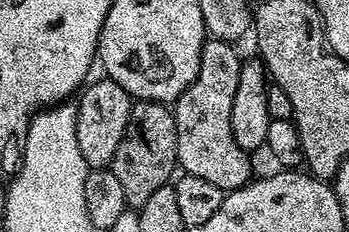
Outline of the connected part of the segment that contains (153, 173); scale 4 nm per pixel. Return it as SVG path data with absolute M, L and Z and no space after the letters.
M134 100L133 115L129 118L129 126L119 143L119 151L115 151L111 168L115 179L119 179L119 184L123 187L125 204L131 209L140 210L141 205L151 199L154 191L170 184L178 164L177 124L168 104Z

